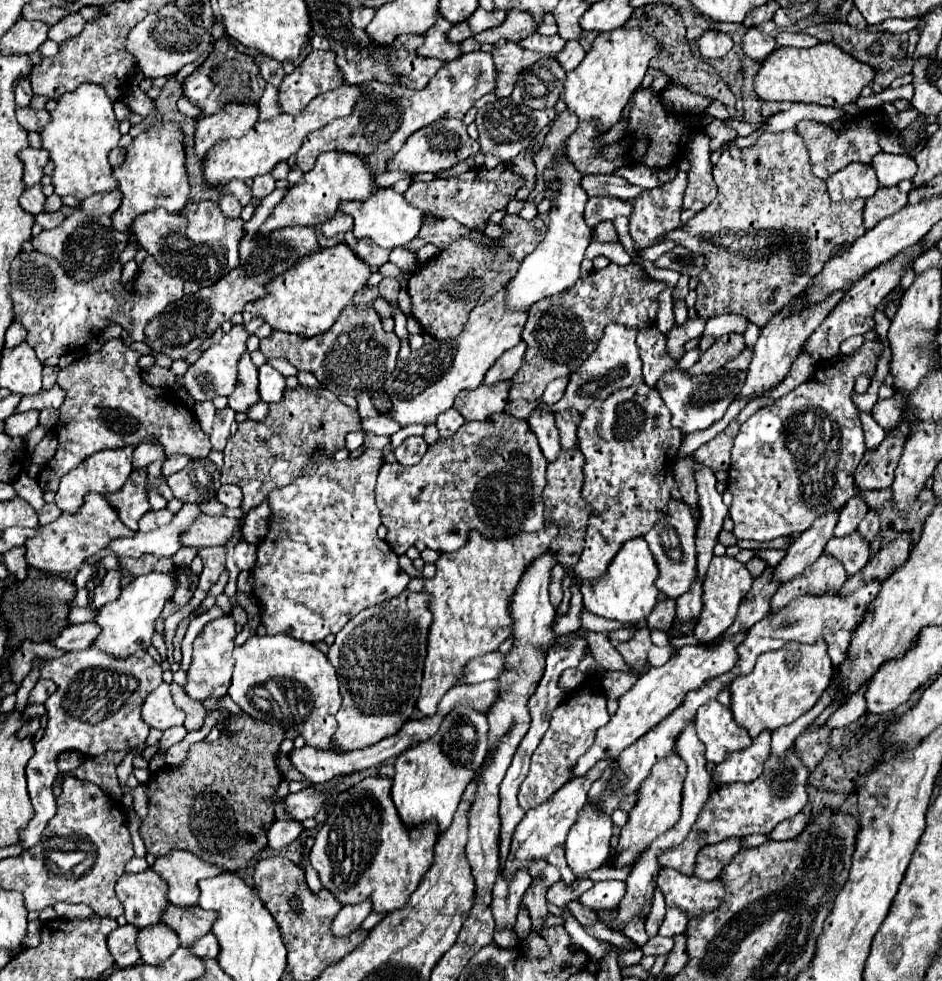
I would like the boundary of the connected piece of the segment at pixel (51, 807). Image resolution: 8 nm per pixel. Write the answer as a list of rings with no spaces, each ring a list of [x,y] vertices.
[[[98,649],[68,651],[62,657],[52,659],[52,661],[42,659],[42,657],[34,657],[32,667],[36,667],[40,671],[42,679],[54,681],[58,685],[58,689],[44,703],[46,715],[48,715],[48,725],[46,725],[44,737],[38,743],[34,743],[34,757],[28,761],[28,767],[26,767],[28,793],[30,793],[30,801],[34,805],[34,811],[36,811],[34,819],[20,833],[20,845],[24,845],[26,849],[36,845],[36,841],[40,841],[44,827],[56,815],[56,797],[52,793],[54,779],[58,777],[56,757],[60,757],[60,753],[64,753],[64,751],[75,750],[86,757],[96,757],[96,755],[102,755],[106,751],[124,751],[124,747],[134,749],[140,743],[144,743],[146,737],[148,737],[150,727],[142,719],[142,703],[162,683],[162,669],[148,655],[148,651],[134,653],[128,659],[114,659],[114,657],[110,657],[110,655],[106,655]]]

